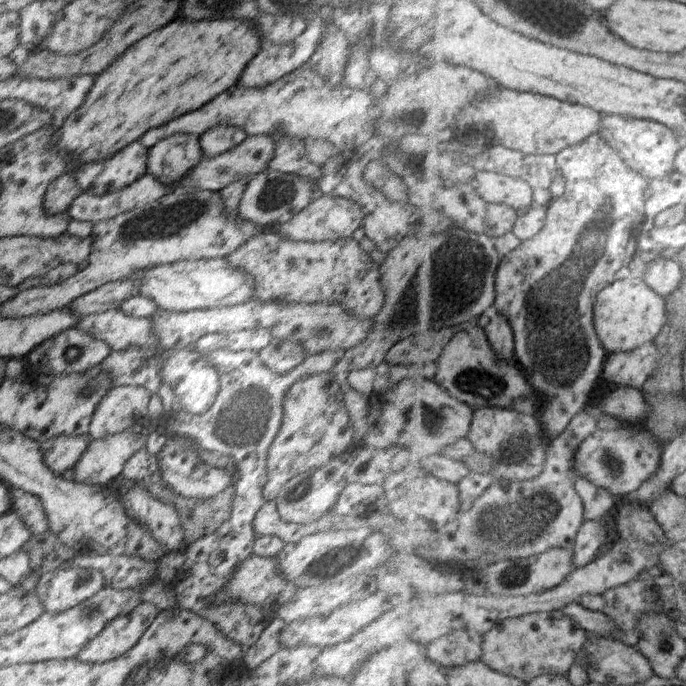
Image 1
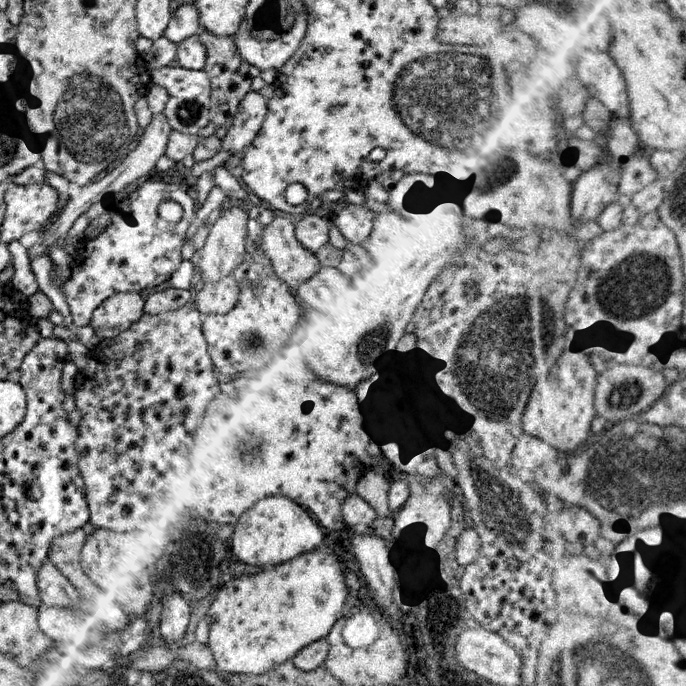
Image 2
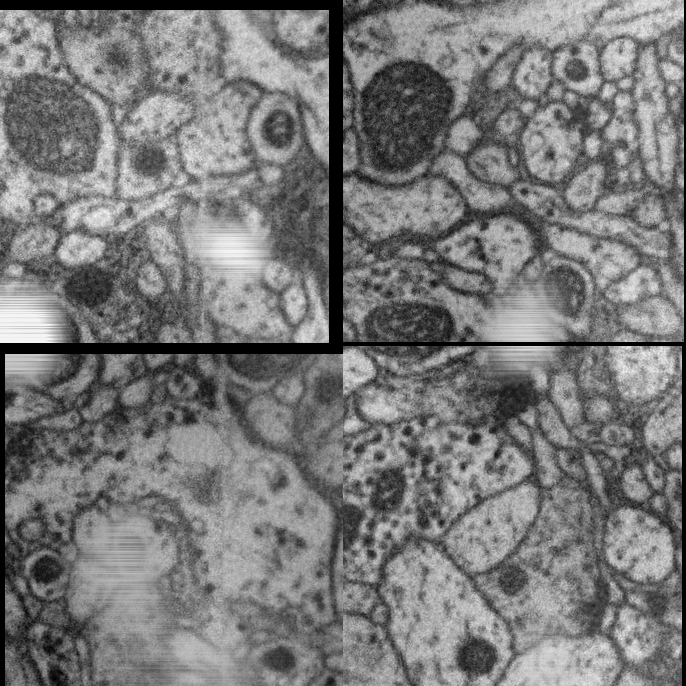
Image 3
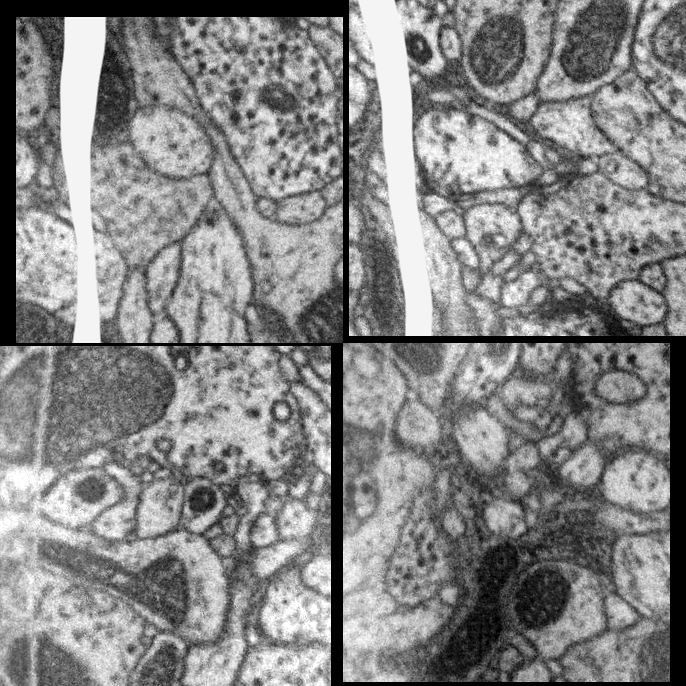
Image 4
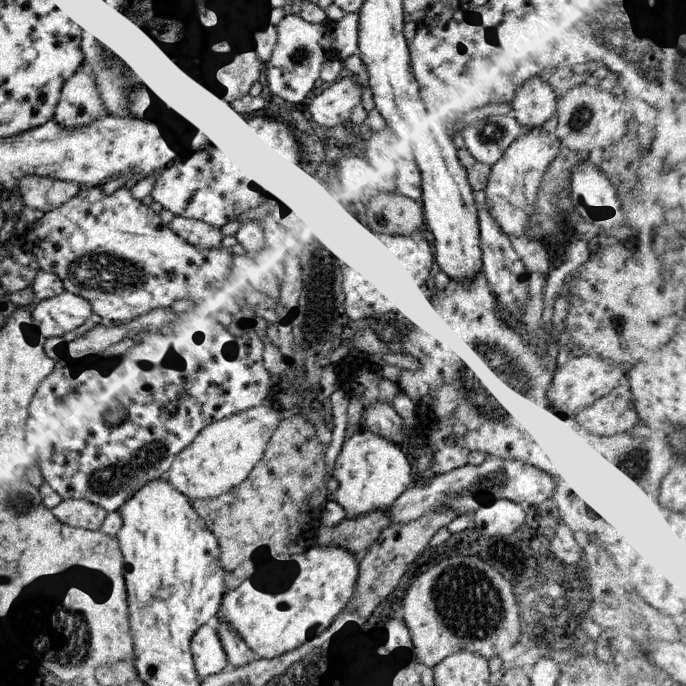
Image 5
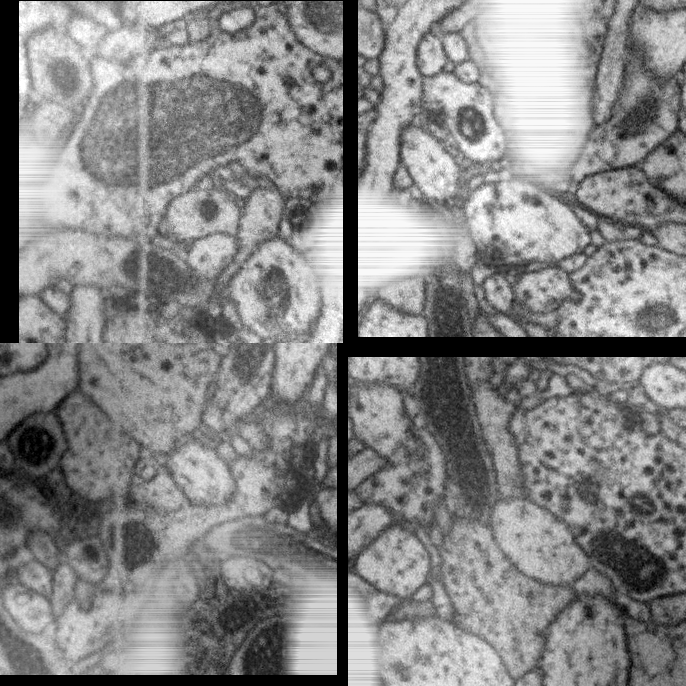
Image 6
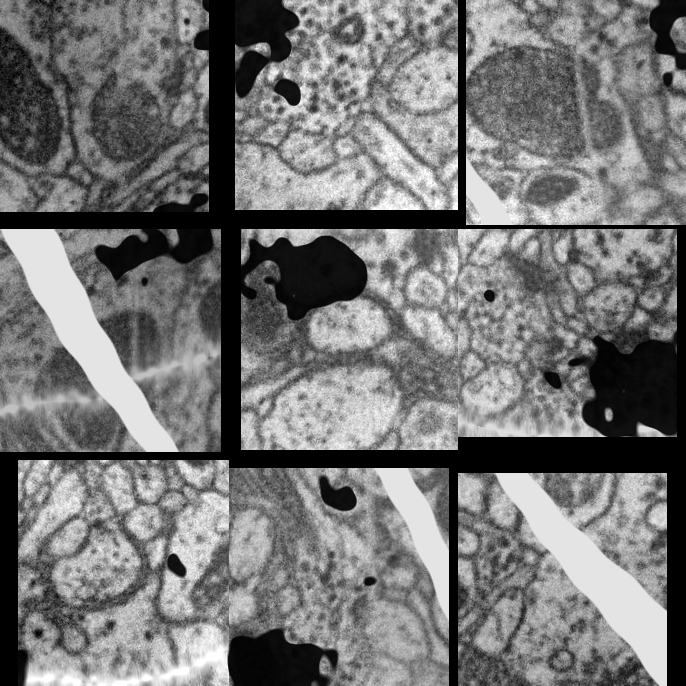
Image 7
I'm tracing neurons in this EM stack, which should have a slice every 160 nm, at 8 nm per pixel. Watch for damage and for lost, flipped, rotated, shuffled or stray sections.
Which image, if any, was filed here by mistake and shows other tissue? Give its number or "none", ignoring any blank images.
1

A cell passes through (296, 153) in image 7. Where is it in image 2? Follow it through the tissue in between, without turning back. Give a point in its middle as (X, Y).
(12, 628)

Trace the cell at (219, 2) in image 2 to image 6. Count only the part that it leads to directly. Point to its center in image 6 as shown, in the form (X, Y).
(366, 36)

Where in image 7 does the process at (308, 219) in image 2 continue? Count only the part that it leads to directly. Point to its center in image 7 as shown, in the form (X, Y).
(149, 481)

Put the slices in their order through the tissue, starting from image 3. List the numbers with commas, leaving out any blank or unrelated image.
3, 5, 6, 4, 7, 2

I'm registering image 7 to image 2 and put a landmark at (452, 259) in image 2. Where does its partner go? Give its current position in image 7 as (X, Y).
(18, 291)

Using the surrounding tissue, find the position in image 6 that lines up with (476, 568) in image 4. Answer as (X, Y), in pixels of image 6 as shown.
(217, 626)

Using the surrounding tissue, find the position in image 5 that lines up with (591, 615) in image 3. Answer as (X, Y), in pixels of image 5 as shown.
(317, 540)

